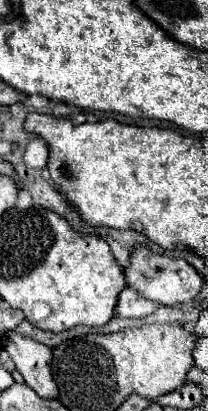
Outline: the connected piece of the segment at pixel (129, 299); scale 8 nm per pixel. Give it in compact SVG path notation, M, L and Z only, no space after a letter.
M126 286L126 288L120 292L116 316L122 316L122 318L142 318L142 316L154 314L158 308L160 308L158 302L148 300L148 298L140 296L134 288Z

